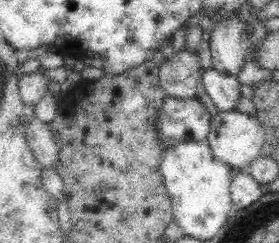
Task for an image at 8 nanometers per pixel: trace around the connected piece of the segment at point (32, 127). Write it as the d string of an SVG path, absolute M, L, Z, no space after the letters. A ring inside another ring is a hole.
M34 116L29 118L24 125L24 134L27 145L39 167L54 168L58 160L59 147L55 143L50 126Z

